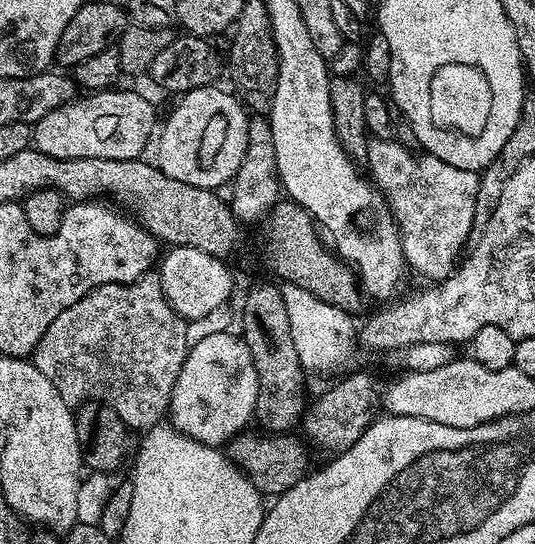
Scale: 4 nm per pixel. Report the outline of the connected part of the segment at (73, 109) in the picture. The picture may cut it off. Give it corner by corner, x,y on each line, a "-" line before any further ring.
95,91
44,114
32,126
32,144
52,158
112,158
137,160
156,132
154,108
138,92

